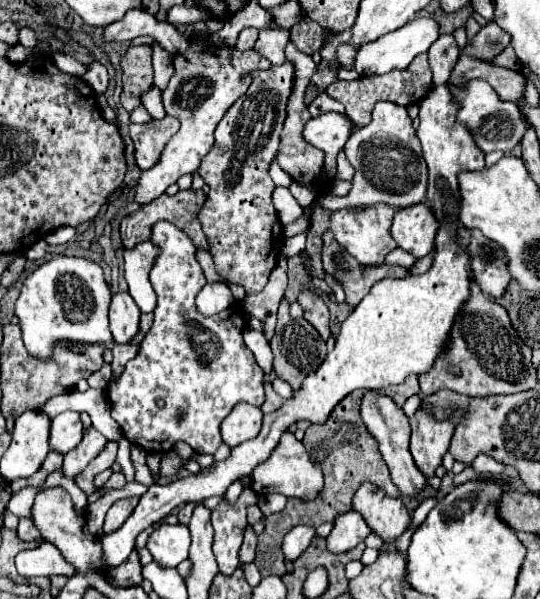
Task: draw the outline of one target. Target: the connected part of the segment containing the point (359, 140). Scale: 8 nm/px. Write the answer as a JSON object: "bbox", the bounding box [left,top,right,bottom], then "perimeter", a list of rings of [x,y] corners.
{"bbox":[304,102,426,220],"perimeter":[[[378,102],[372,110],[372,122],[368,126],[362,126],[352,132],[344,146],[346,158],[354,166],[356,174],[352,178],[352,190],[344,197],[321,193],[317,200],[304,210],[304,214],[310,220],[314,205],[336,211],[348,207],[368,206],[368,204],[390,204],[394,208],[406,208],[412,204],[420,204],[426,200],[426,162],[422,158],[420,140],[416,136],[416,130],[412,128],[412,120],[406,114],[404,106],[392,104],[392,102]]]}

